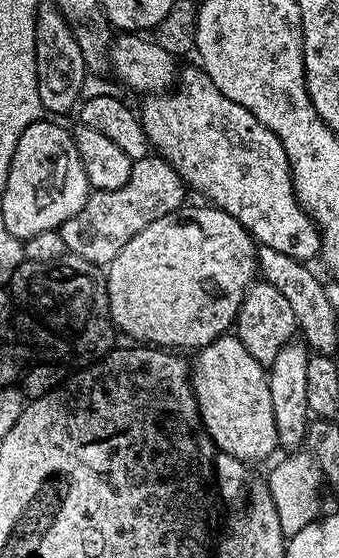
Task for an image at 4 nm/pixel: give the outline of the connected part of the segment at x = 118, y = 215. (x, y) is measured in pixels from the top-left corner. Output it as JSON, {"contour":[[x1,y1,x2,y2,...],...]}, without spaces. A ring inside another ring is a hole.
{"contour":[[149,153,144,159,132,162,129,181,125,181,119,189,92,190,81,213,69,217,69,221,60,225,61,241,65,241,72,255,85,257,87,261,100,265,110,265,117,253,121,253,121,249,125,249,125,245,129,245,129,241,133,241,145,225,153,225,153,221,184,206,186,195,189,195,188,188,177,169,173,169,173,165,158,154]]}

